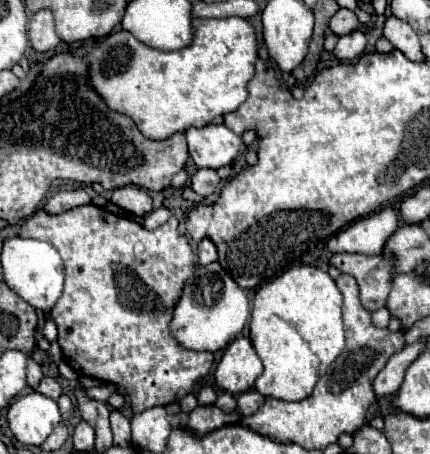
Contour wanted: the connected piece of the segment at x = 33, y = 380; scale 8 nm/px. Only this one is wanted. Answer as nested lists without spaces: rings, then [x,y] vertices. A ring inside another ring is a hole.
[[[29,356],[29,362],[27,362],[27,382],[31,388],[35,388],[35,384],[39,384],[39,380],[43,378],[43,372],[41,372],[41,366]]]

